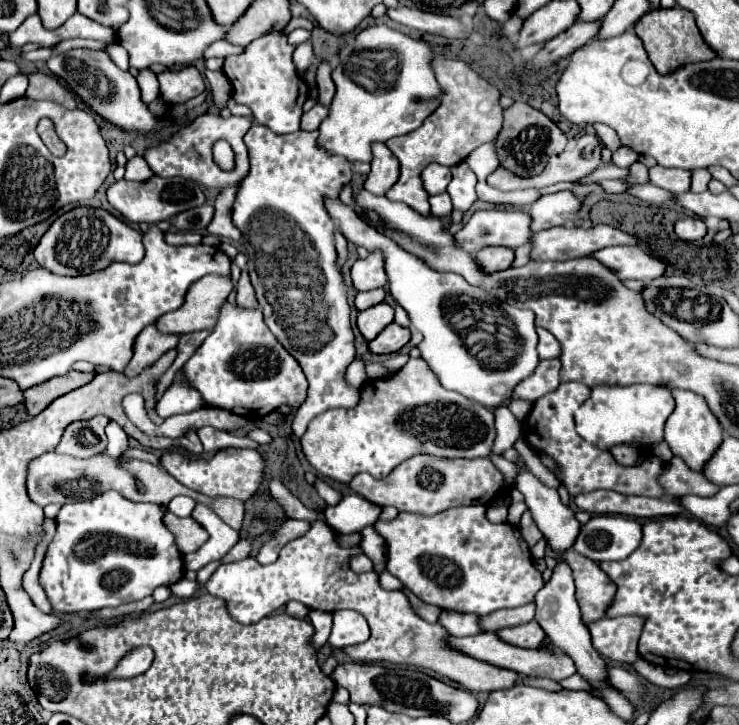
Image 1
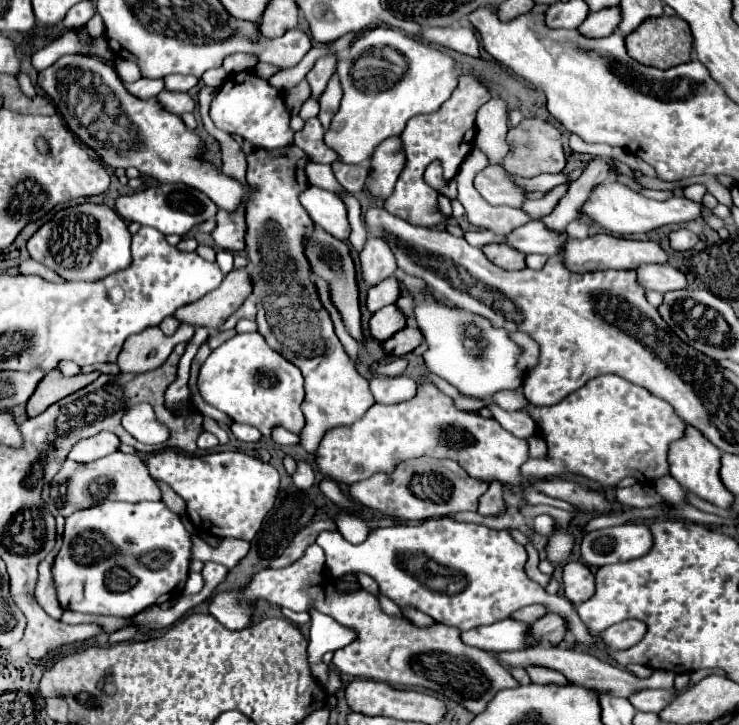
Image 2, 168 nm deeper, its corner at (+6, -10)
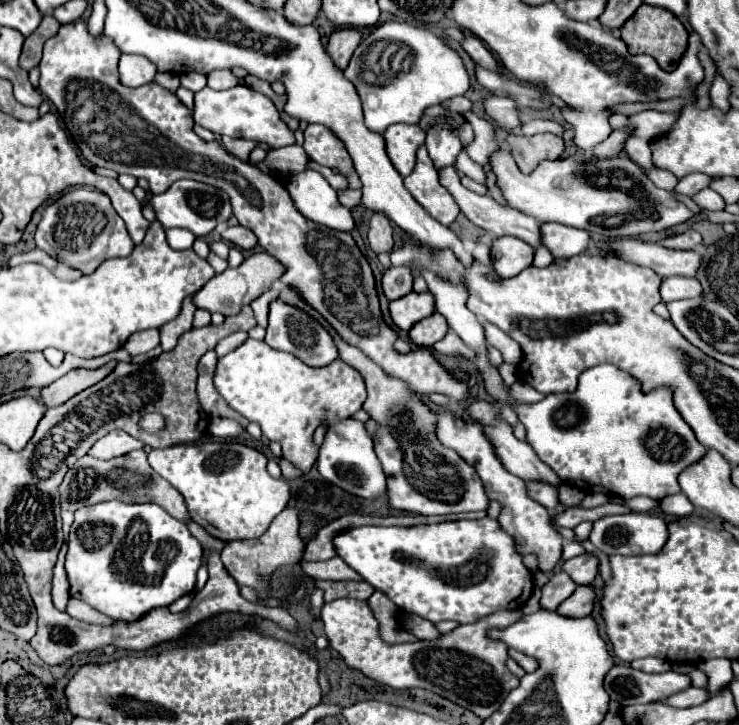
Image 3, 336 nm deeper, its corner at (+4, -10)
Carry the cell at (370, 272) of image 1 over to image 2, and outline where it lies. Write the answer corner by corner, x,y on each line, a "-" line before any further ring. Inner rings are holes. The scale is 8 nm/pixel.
384,239
366,241
366,245
360,253
360,271
362,271
362,281
368,287
374,287
376,283
394,275
394,271
396,271
394,253
390,251
390,247

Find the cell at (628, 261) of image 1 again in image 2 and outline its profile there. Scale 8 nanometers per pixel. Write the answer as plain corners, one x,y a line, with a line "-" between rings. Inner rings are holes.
668,263
640,265
640,267
636,267
636,275
638,275
638,283
642,287
658,291
658,293
686,287
686,277
678,269
670,267

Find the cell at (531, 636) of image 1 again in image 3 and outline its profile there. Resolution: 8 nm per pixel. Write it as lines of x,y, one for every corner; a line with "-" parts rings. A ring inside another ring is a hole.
578,585
576,591
564,603
560,603
558,611
562,615
572,615
572,617
590,615
594,609
594,599
596,599
596,593
592,585

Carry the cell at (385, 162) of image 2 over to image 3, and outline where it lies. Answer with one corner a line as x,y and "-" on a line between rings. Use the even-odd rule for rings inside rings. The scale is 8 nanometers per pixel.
392,125
384,131
386,151
396,171
406,177
412,173
416,163
416,151
424,145
426,133
418,125

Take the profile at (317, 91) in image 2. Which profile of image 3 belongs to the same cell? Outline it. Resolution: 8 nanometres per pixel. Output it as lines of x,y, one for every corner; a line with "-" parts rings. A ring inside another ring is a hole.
336,29
330,39
328,39
328,55
332,55
332,61
344,69
354,53
354,49
358,47
362,39
360,31
354,29

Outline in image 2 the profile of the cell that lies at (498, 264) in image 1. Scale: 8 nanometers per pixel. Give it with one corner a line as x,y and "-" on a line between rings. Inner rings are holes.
492,243
492,245
484,245
482,247
484,255
498,267
506,269
506,271
514,271
514,269
524,269
524,255
520,251
514,251
512,247
500,245
500,243

